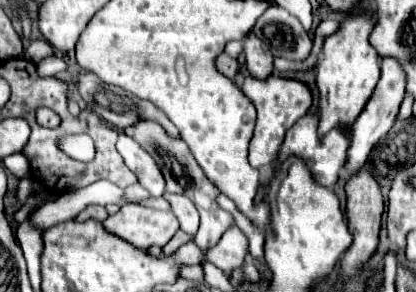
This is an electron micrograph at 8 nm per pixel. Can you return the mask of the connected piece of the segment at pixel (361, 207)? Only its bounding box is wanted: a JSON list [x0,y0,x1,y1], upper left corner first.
[341,167,385,275]

